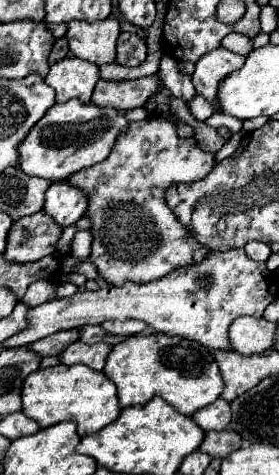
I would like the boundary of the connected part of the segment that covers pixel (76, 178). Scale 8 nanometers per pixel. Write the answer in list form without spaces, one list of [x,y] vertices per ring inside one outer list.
[[[152,113],[148,119],[130,123],[126,131],[118,135],[110,155],[104,161],[68,177],[68,185],[78,187],[88,195],[88,209],[84,215],[92,221],[92,263],[96,265],[100,277],[110,285],[120,285],[126,281],[146,283],[152,279],[160,279],[168,275],[168,271],[184,267],[184,263],[196,263],[196,259],[204,259],[204,255],[210,253],[206,247],[200,247],[200,243],[190,235],[188,227],[184,227],[168,209],[168,205],[164,203],[164,191],[174,181],[182,183],[206,177],[216,165],[216,159],[212,153],[206,153],[194,137],[180,139],[176,131],[178,123],[174,119]]]

